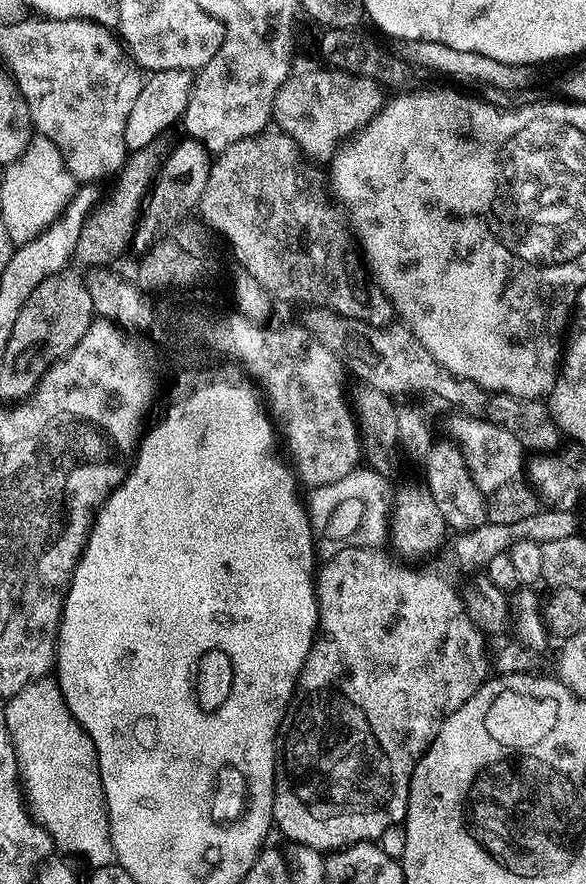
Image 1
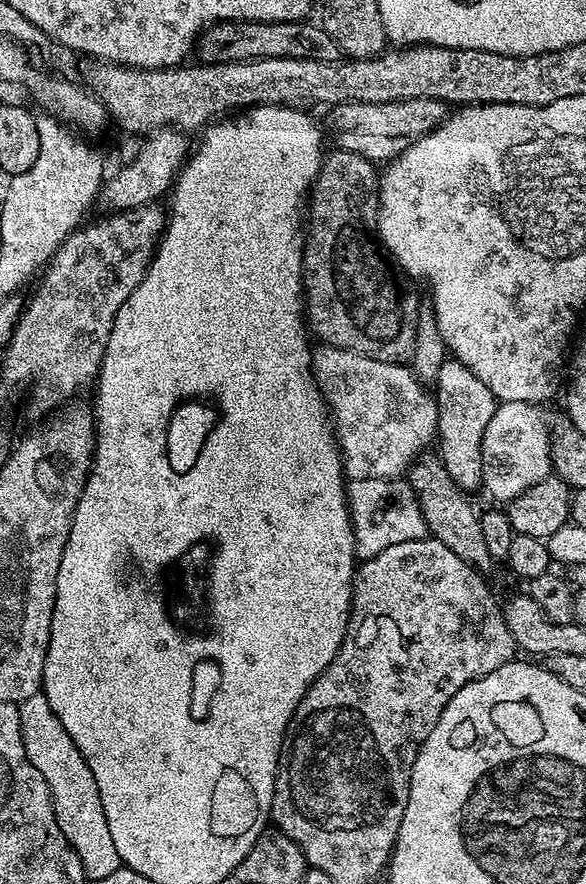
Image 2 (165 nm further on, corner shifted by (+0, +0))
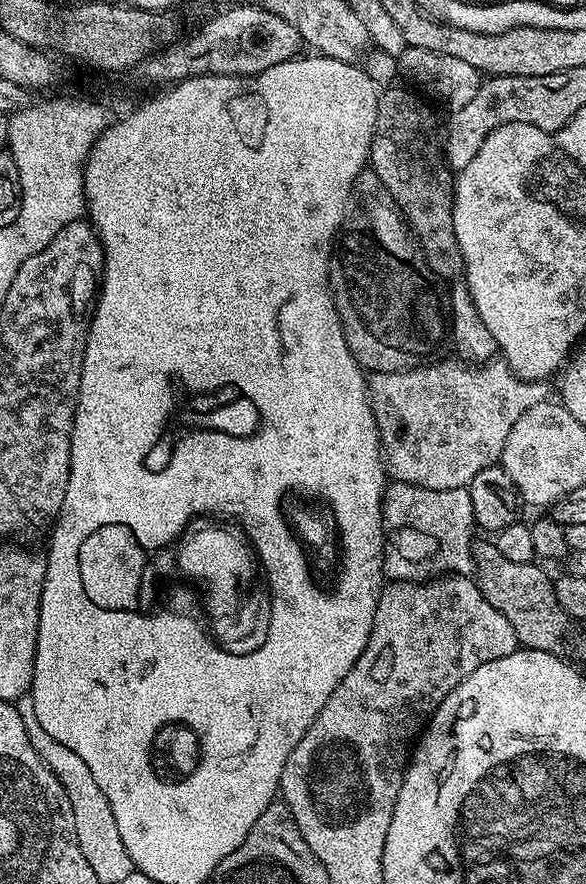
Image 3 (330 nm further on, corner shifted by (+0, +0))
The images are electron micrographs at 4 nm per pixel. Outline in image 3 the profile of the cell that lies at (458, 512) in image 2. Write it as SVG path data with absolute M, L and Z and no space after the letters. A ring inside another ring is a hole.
M477 543L472 549L474 579L480 592L514 626L517 641L525 648L543 652L563 653L564 639L568 636L570 618L558 602L553 577L543 572L539 563L510 562L503 554L498 554L495 543Z

